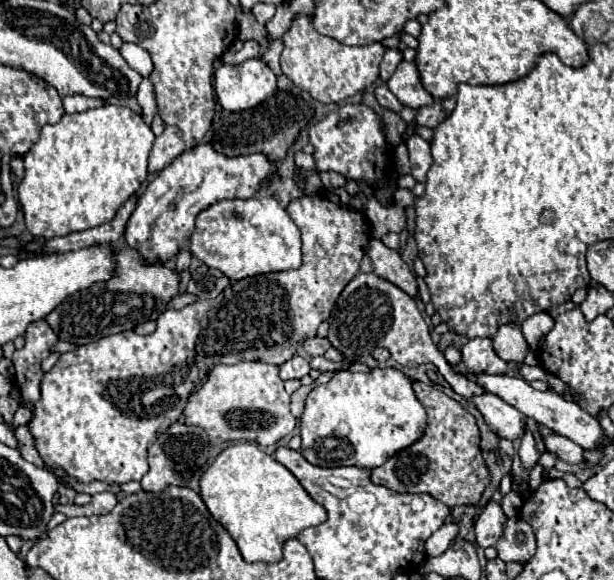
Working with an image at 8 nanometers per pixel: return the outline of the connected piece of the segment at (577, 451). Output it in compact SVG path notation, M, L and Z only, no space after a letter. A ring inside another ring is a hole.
M549 435L549 437L545 437L545 445L547 445L547 451L559 455L559 459L563 459L567 463L581 465L585 461L585 457L583 457L585 449L579 447L577 443L561 437L561 435Z

